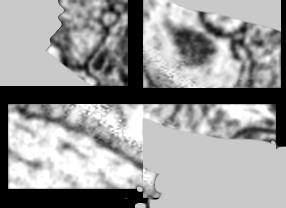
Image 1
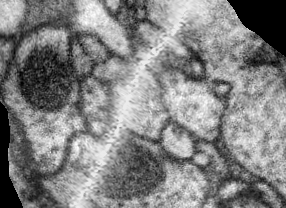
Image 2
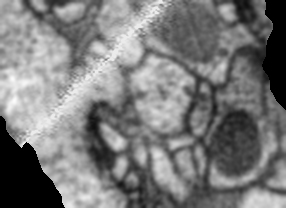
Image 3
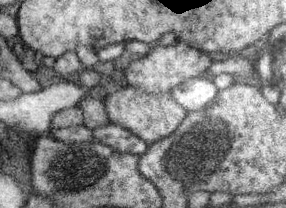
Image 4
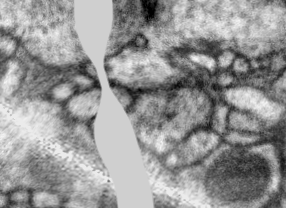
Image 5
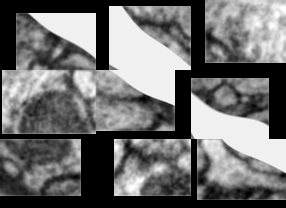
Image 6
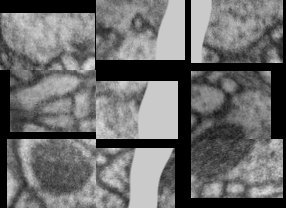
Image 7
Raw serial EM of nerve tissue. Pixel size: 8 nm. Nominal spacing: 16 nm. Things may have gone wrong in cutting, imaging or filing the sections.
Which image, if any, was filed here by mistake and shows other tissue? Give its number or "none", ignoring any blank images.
1

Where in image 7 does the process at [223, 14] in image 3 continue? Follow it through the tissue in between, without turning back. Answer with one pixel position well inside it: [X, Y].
[213, 192]

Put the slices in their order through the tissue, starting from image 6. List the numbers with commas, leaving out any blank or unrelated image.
6, 4, 2, 7, 5, 3

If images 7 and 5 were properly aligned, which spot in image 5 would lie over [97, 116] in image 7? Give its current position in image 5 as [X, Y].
[185, 108]

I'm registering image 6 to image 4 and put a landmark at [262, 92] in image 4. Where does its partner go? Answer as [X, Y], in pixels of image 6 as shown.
[46, 69]

